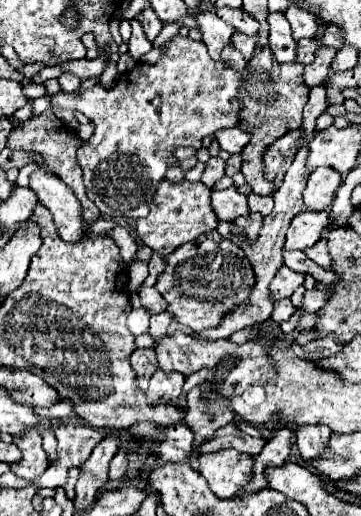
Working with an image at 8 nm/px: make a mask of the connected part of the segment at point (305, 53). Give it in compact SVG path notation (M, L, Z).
M314 37L312 41L298 41L298 45L300 45L300 57L296 57L296 61L298 63L314 63L314 59L316 59L316 51L322 47L322 43L320 43L320 39L318 37Z

